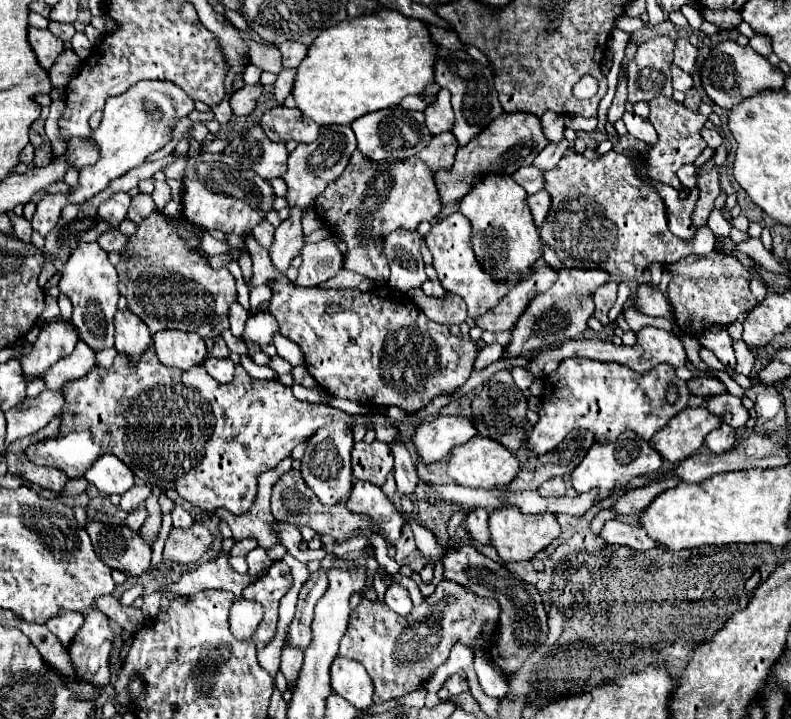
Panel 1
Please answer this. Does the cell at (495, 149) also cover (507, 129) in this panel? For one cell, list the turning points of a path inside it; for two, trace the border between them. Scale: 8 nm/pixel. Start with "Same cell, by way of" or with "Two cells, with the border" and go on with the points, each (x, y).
Same cell, by way of (503, 142)

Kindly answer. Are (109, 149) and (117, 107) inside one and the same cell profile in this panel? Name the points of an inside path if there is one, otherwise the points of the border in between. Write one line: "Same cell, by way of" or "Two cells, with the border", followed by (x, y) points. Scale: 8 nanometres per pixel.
Same cell, by way of (110, 127)

